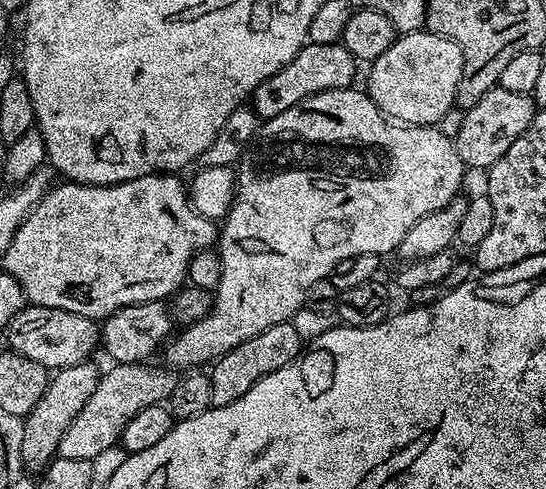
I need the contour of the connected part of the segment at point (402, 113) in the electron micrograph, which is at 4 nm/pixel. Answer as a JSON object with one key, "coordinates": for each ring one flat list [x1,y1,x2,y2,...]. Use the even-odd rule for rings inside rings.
{"coordinates":[[413,31,407,35,399,34,394,44,376,61,369,64,370,76,366,79,364,90,374,104,381,109,382,114,391,121,397,121,402,125,412,127,429,127,437,125,440,117,448,113,448,109,456,106,456,85,460,85,460,73,462,72,462,50,456,41,452,41,443,35,437,35,435,31]]}

